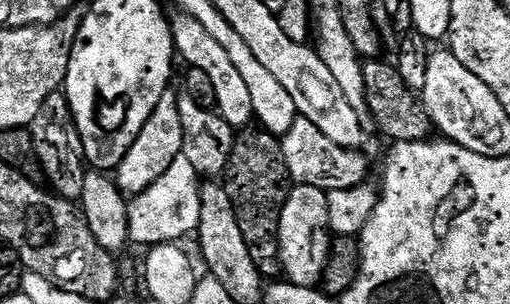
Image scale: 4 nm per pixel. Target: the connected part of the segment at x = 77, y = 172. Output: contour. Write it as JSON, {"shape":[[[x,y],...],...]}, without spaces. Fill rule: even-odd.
{"shape":[[[66,92],[49,95],[49,99],[41,103],[41,111],[37,111],[29,128],[33,147],[37,147],[37,159],[41,159],[41,167],[47,176],[47,185],[56,197],[64,197],[72,203],[78,202],[81,191],[85,191],[85,158],[77,123],[67,105]]]}

